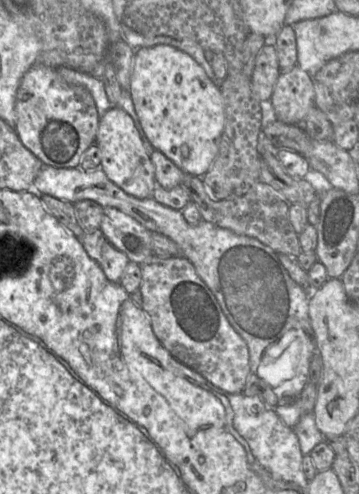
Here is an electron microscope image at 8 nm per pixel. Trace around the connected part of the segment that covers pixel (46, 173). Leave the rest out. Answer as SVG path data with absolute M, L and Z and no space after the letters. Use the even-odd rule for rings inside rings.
M43 165L32 190L38 195L50 195L72 204L81 200L91 200L104 208L115 208L134 218L148 230L174 241L211 290L231 326L246 342L250 353L251 372L273 388L280 405L291 404L300 397L308 377L312 352L314 347L318 347L309 317L309 290L289 276L276 251L255 238L236 234L204 220L197 225L190 225L179 210L162 205L153 198L139 199L127 194L114 184L101 168L83 170L79 167L56 168Z

